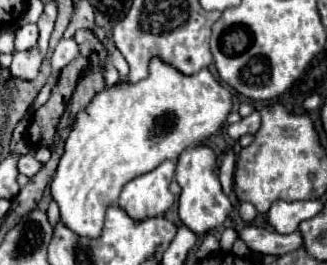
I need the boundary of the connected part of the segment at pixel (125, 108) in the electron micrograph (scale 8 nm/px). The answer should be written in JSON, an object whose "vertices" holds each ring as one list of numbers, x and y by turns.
{"vertices":[[157,56,149,60,149,76,145,80,135,84,121,80,113,86,105,86,93,96,85,110,77,112,73,128,65,140,63,156,51,182,51,196,61,208,61,222,79,236,97,238,103,228,107,206,117,202,121,188,129,180,153,170,165,160,175,162,185,148,201,144,203,140,213,136,227,120,231,108,231,92,223,84,219,84,209,68,187,76]]}

